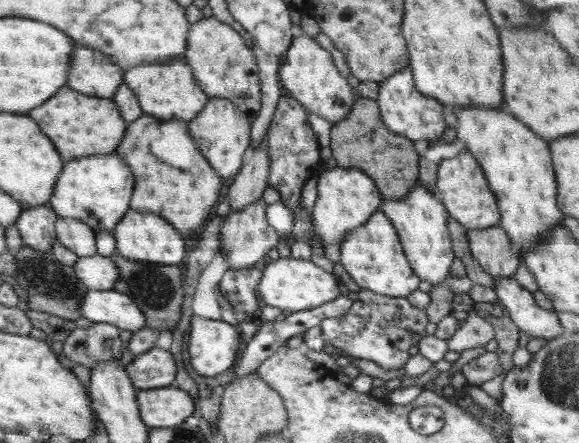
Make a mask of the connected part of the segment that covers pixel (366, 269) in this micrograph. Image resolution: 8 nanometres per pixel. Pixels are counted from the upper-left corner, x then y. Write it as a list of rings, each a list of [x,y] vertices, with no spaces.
[[[383,212],[374,213],[364,225],[348,233],[340,243],[340,264],[362,289],[381,295],[407,297],[418,288],[418,274],[414,273],[392,220]]]

